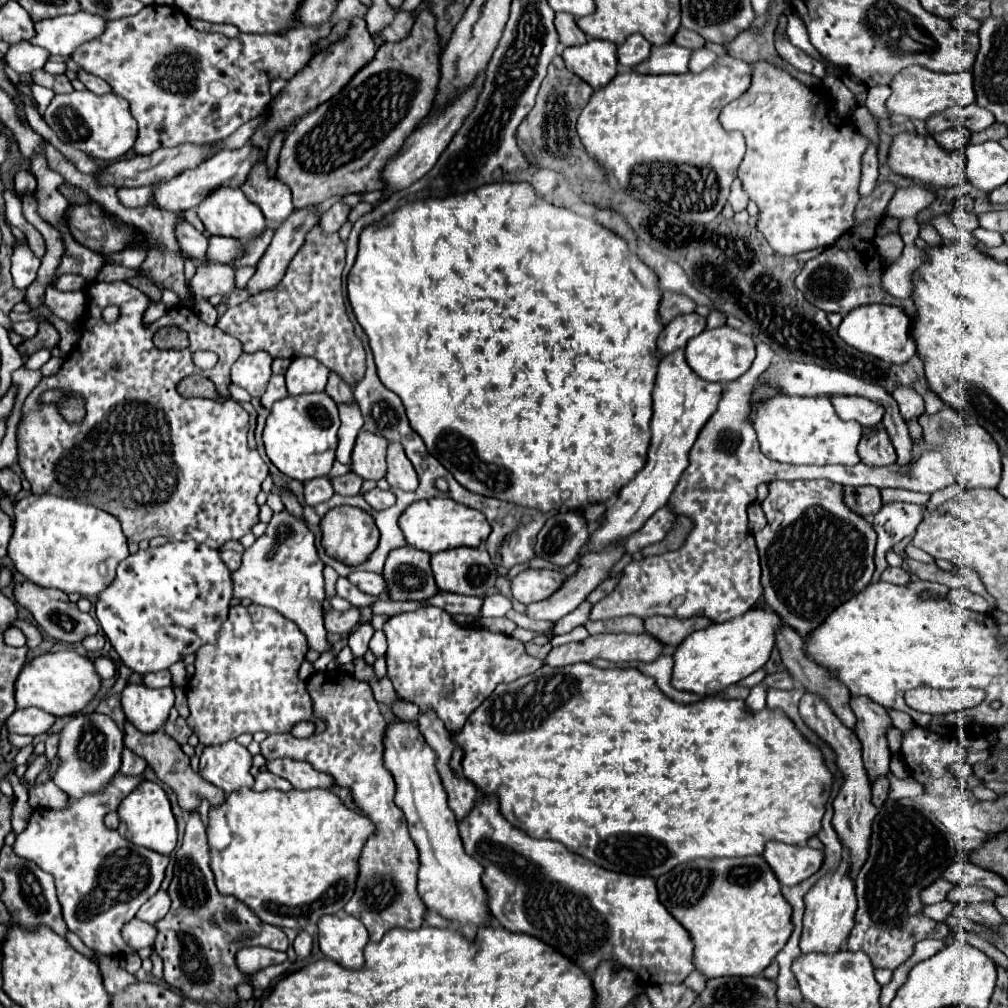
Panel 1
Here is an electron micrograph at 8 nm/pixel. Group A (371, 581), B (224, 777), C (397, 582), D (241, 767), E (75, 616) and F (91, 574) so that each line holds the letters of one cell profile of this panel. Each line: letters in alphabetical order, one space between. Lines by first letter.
A
B D
C
E
F

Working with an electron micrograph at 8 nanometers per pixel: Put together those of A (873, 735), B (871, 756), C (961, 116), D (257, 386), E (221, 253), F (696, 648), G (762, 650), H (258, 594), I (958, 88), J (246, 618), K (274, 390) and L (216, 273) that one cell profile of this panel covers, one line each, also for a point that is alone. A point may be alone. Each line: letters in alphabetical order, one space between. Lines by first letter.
A B
C
D
E
F G
H
I
J
K
L

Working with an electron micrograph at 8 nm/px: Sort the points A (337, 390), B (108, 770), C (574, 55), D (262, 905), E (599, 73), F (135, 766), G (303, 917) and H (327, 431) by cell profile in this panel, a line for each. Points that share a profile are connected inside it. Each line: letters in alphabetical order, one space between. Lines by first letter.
A
B
C E
D G
F
H

